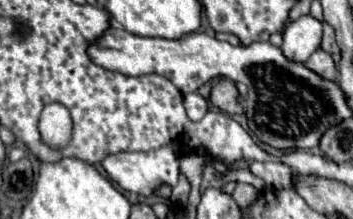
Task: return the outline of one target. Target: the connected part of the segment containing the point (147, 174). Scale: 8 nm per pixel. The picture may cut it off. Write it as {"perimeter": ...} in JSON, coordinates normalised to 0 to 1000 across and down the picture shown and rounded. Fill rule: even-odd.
{"perimeter":[[[456,667],[445,685],[422,694],[331,694],[331,703],[303,703],[286,740],[297,785],[320,831],[331,831],[348,868],[371,868],[405,895],[428,895],[450,849],[479,840],[496,849],[507,813],[507,712],[479,676]]]}

